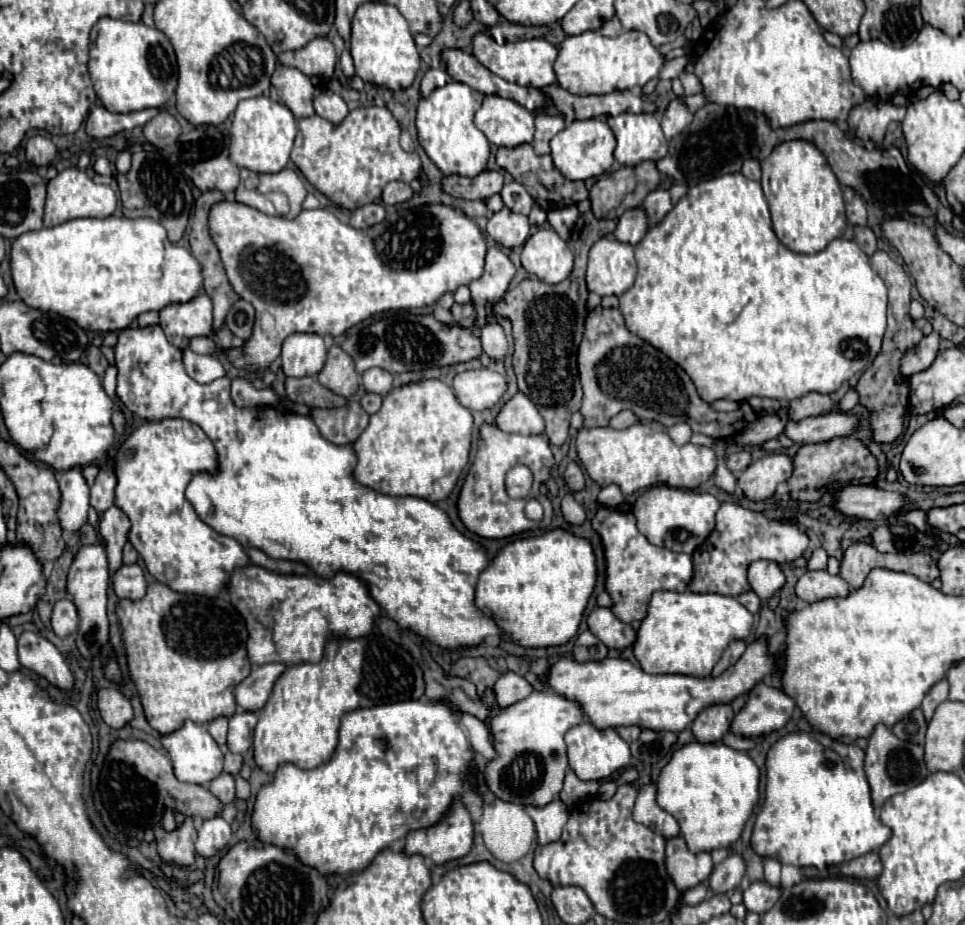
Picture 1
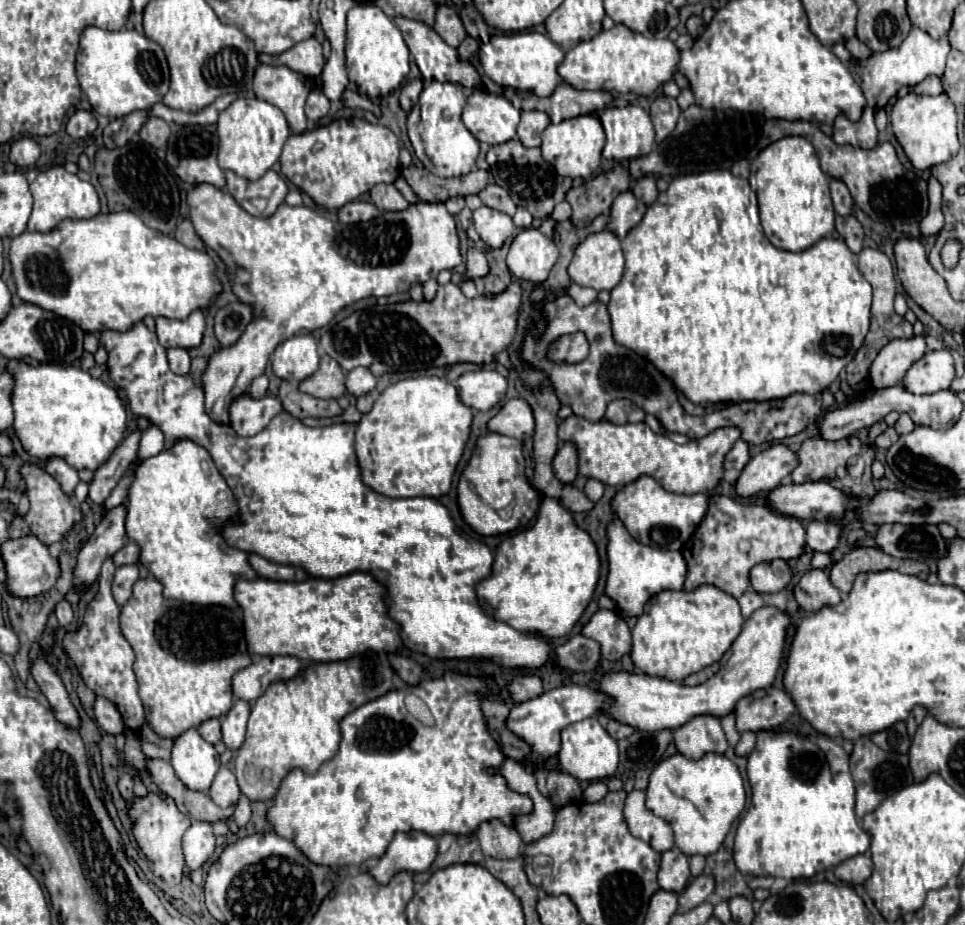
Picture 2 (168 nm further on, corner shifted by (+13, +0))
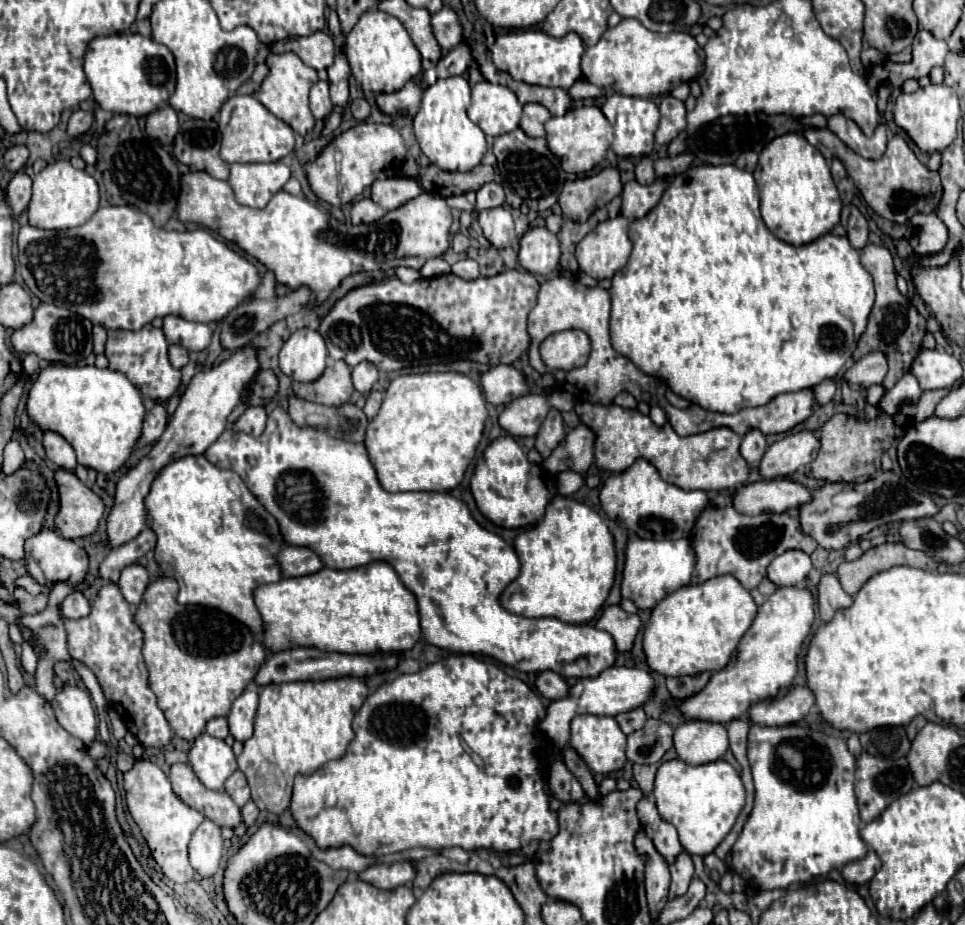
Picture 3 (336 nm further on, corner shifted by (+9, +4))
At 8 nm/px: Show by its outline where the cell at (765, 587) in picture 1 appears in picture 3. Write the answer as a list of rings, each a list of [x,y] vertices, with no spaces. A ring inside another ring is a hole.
[[[786,550],[778,558],[774,558],[768,566],[768,580],[776,586],[794,586],[804,582],[812,568],[810,556],[800,550]]]

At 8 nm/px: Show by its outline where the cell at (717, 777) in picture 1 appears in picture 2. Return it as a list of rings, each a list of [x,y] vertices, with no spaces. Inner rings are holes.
[[[674,754],[654,768],[646,790],[646,808],[672,826],[674,842],[686,856],[714,854],[724,842],[732,822],[744,810],[744,804],[746,790],[742,776],[736,764],[722,754],[706,754],[700,760]]]

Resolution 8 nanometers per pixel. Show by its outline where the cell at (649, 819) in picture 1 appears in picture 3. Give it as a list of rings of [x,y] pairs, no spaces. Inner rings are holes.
[[[648,796],[640,798],[640,802],[636,804],[636,812],[640,826],[644,828],[646,836],[652,840],[656,850],[666,858],[666,862],[672,862],[682,852],[682,844],[678,840],[676,828],[660,818],[656,804],[648,800]]]

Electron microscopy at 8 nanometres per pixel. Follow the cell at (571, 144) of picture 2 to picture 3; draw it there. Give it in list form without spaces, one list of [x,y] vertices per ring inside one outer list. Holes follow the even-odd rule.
[[[576,106],[560,118],[552,116],[544,124],[544,128],[548,148],[552,150],[554,156],[558,156],[562,168],[574,174],[590,172],[594,166],[598,166],[604,160],[606,150],[612,142],[612,126],[608,124],[608,120],[604,120],[604,114],[600,112],[598,106]]]

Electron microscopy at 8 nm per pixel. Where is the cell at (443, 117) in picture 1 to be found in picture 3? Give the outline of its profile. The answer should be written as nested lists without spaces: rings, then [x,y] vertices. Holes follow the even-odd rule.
[[[462,76],[436,80],[424,90],[422,106],[414,116],[414,134],[432,164],[446,172],[468,172],[480,164],[486,154],[484,132],[468,120],[467,109],[471,103],[471,87]]]

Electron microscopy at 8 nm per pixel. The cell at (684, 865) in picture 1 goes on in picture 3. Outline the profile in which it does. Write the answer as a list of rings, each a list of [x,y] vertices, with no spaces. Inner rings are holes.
[[[680,852],[676,860],[670,864],[670,874],[672,874],[672,884],[670,884],[670,898],[682,896],[688,890],[688,884],[694,876],[694,864],[688,852]]]

